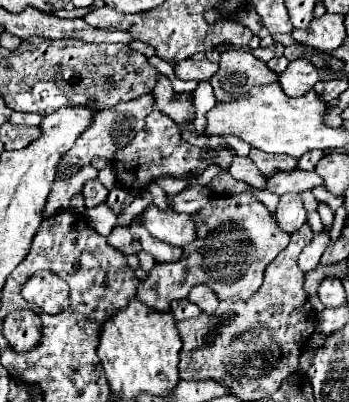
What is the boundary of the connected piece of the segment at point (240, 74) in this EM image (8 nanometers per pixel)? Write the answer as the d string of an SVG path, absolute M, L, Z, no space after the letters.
M224 51L220 69L210 79L216 101L220 103L230 103L240 95L246 95L252 87L270 85L276 81L278 73L268 69L268 65L252 53L242 51Z

